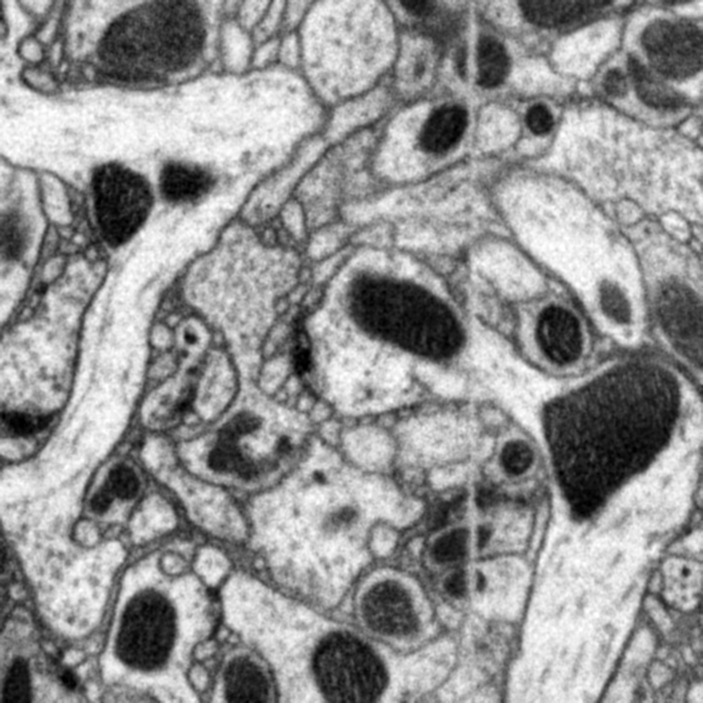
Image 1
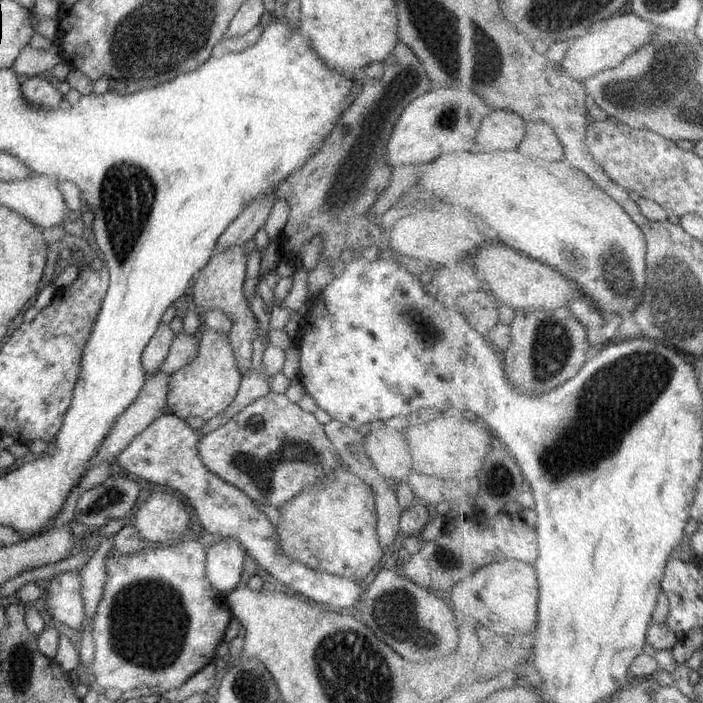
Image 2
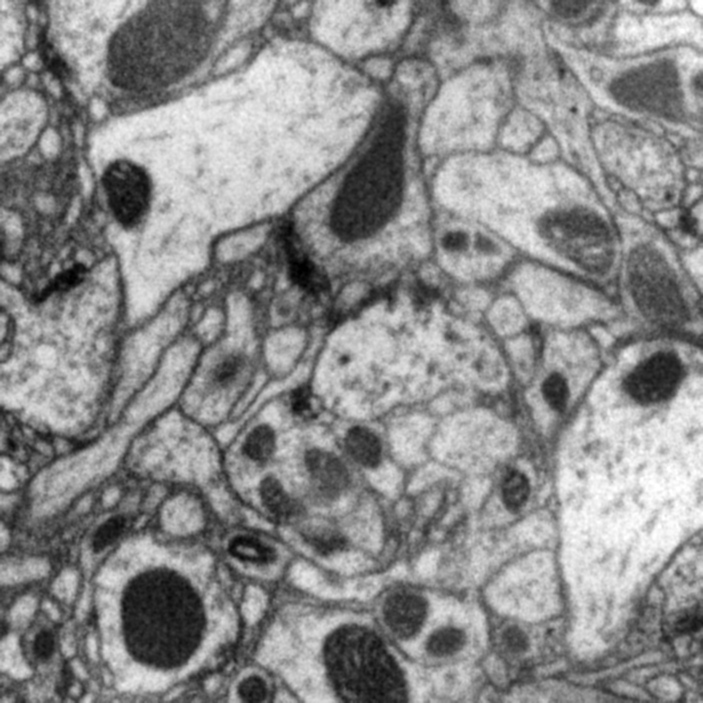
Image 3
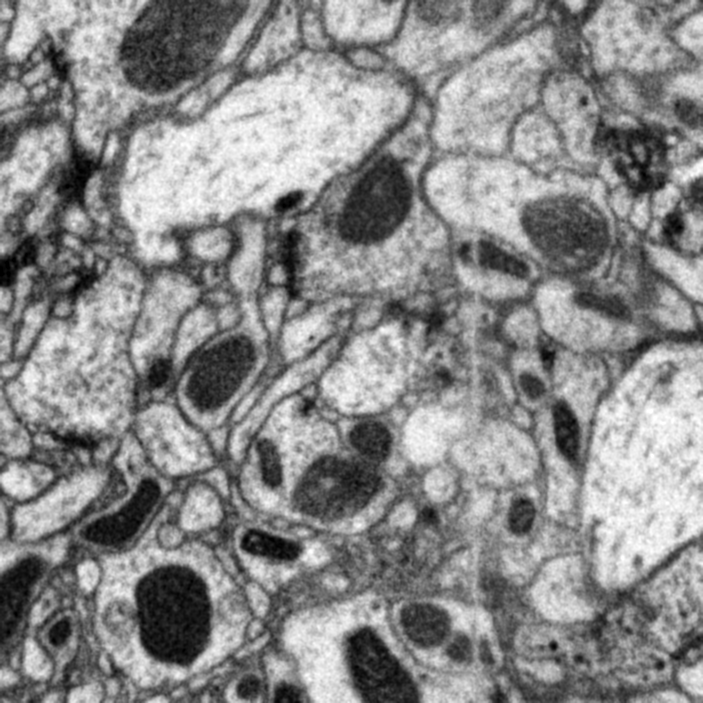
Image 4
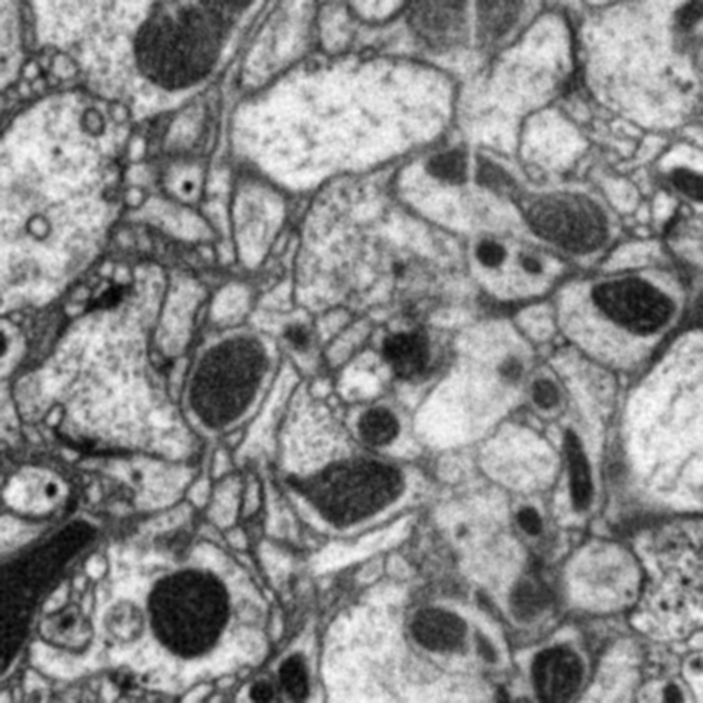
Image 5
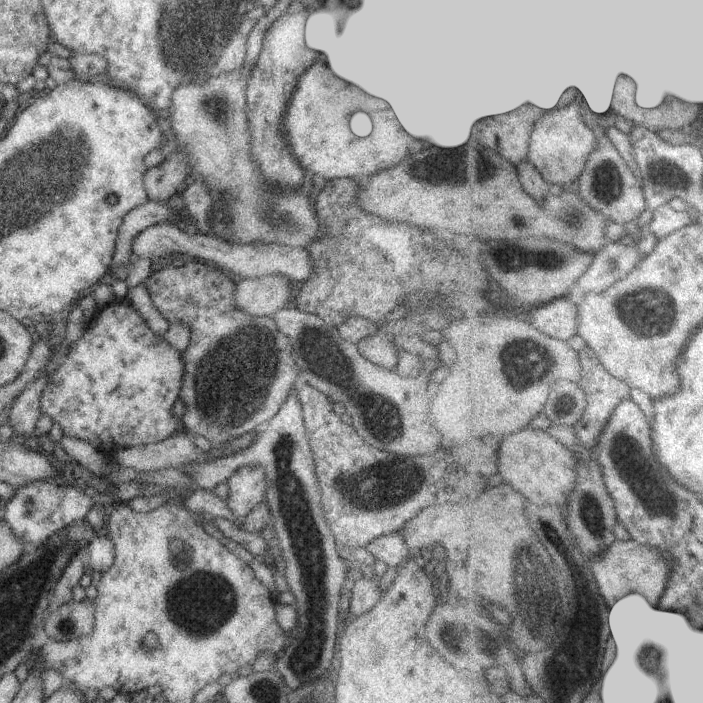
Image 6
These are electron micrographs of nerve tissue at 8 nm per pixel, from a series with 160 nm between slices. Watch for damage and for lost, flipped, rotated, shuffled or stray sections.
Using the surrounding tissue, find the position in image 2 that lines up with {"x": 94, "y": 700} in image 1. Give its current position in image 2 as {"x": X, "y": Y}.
{"x": 86, "y": 700}

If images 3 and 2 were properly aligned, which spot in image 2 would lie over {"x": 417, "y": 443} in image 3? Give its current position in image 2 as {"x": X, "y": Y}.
{"x": 411, "y": 453}

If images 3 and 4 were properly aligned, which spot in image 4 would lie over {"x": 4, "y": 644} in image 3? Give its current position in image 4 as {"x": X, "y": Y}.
{"x": 7, "y": 645}

